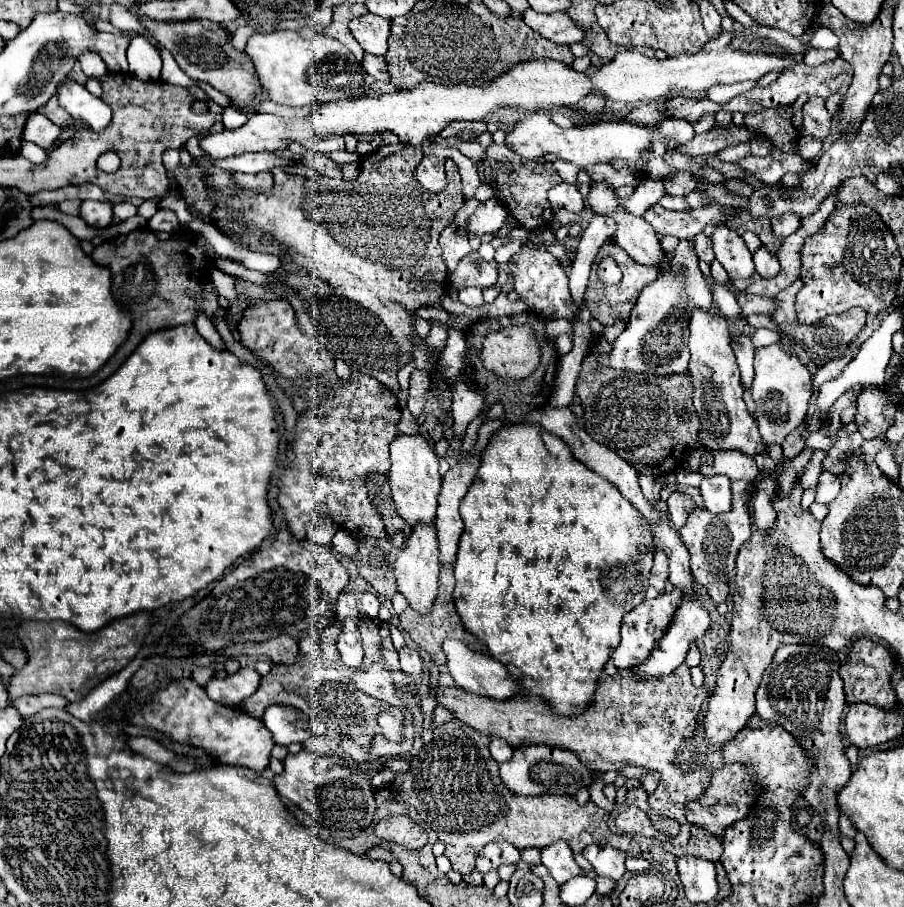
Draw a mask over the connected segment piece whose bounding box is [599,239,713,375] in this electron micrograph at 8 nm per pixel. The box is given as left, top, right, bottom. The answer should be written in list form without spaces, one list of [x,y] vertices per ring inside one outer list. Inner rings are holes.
[[[681,239],[679,245],[673,251],[669,273],[659,275],[651,285],[643,287],[635,309],[631,311],[631,321],[623,335],[617,337],[615,347],[611,353],[605,353],[599,357],[601,365],[623,369],[623,371],[635,371],[635,373],[649,373],[651,375],[675,375],[685,373],[689,363],[689,351],[687,351],[687,327],[689,317],[695,309],[711,311],[713,297],[711,289],[699,269],[699,257],[693,249],[691,241]],[[673,271],[683,271],[683,275],[675,275]],[[685,363],[685,369],[679,367]]]

